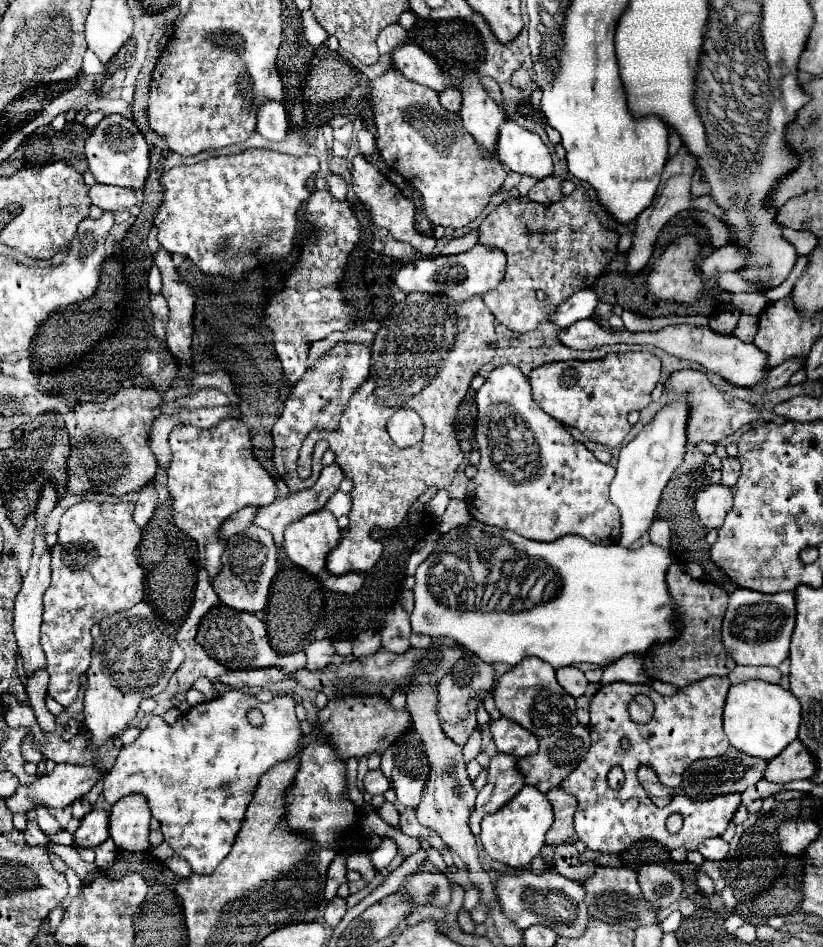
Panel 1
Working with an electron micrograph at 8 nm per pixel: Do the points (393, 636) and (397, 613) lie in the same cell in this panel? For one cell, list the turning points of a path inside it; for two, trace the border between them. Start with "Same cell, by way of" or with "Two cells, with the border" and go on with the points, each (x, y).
Same cell, by way of (392, 625)

